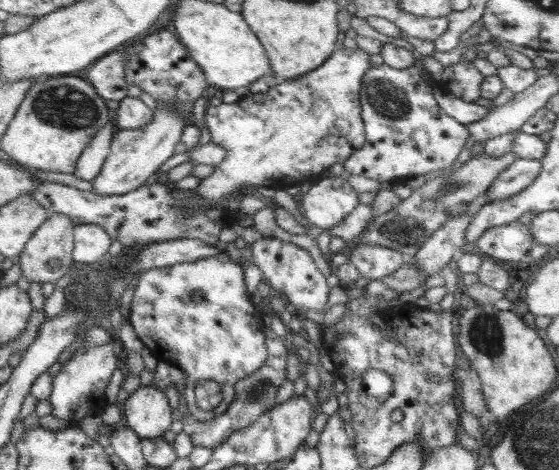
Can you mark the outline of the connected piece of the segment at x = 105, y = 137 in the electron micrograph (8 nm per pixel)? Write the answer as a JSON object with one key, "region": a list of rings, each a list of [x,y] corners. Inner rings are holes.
{"region":[[[112,116],[112,119],[89,140],[87,146],[83,149],[77,161],[77,167],[73,171],[73,176],[92,183],[97,173],[101,171],[105,159],[109,156],[111,139],[113,139],[113,135],[115,135],[117,130],[119,129]]]}

